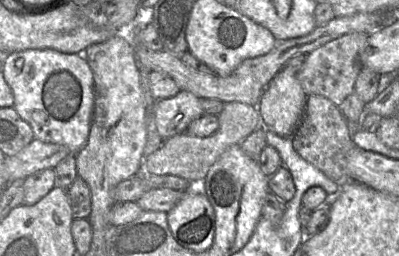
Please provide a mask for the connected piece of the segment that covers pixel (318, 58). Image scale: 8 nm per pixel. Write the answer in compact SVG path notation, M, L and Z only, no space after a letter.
M351 32L316 48L307 54L301 69L296 73L298 80L308 95L322 95L337 106L354 92L355 81L362 69L360 55L369 34Z

